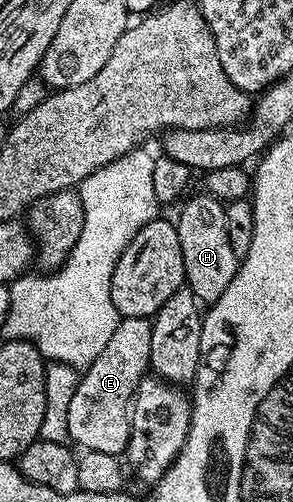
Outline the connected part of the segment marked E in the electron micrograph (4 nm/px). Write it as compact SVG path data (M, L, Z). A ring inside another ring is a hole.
M124 317L117 323L117 331L113 331L105 351L101 351L101 355L97 355L97 359L82 370L68 411L68 435L80 450L105 451L105 455L114 457L126 454L131 430L131 402L135 399L137 387L148 376L151 368L150 342L151 321L148 318Z

